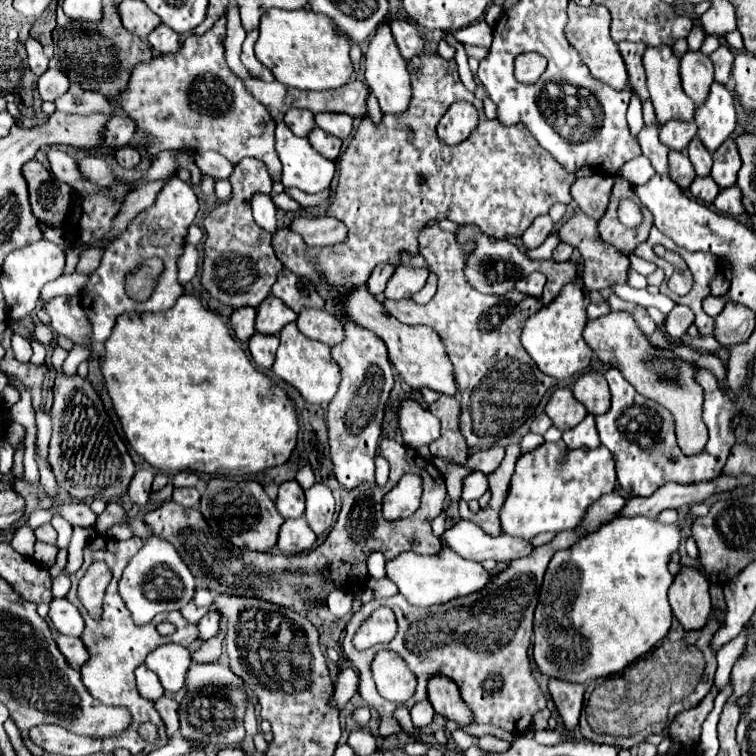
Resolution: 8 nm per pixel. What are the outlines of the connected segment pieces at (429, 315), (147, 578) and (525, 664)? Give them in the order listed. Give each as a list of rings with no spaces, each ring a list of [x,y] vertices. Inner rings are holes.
[[[438,225],[424,227],[418,241],[420,255],[428,261],[430,271],[438,275],[438,291],[434,299],[428,305],[418,305],[414,301],[384,301],[384,307],[402,323],[430,325],[440,331],[456,371],[458,395],[456,399],[450,395],[440,395],[438,401],[428,405],[428,411],[442,421],[442,437],[430,445],[430,451],[434,457],[464,465],[470,451],[468,447],[488,449],[500,435],[514,433],[534,415],[544,393],[558,383],[556,379],[544,375],[536,363],[532,363],[520,343],[520,329],[532,313],[542,309],[542,301],[516,289],[504,295],[494,295],[492,301],[490,295],[482,295],[470,287],[464,279],[464,267],[474,243],[458,243],[454,233],[442,231]],[[444,311],[448,311],[448,319],[444,319]]]
[[[162,537],[146,539],[142,551],[134,555],[120,579],[120,595],[136,623],[148,623],[154,615],[164,611],[180,611],[186,603],[192,601],[194,589],[196,583],[188,565],[182,561],[174,545]]]
[[[562,531],[550,543],[536,547],[528,557],[510,561],[510,565],[504,571],[500,571],[494,579],[490,579],[490,583],[482,591],[456,597],[444,605],[420,609],[412,607],[402,595],[394,595],[390,599],[380,601],[372,599],[370,603],[362,605],[358,613],[352,615],[350,623],[346,625],[342,649],[346,655],[372,655],[372,659],[382,649],[396,651],[406,661],[408,669],[416,675],[418,681],[416,693],[412,695],[412,699],[402,703],[404,707],[412,707],[414,703],[426,699],[426,679],[434,675],[434,671],[442,671],[458,685],[460,697],[472,709],[476,723],[496,725],[508,733],[524,735],[532,727],[534,713],[546,707],[546,695],[542,693],[532,673],[528,657],[538,591],[552,555],[558,549],[570,547],[576,539],[580,537],[574,531]],[[380,605],[390,607],[394,611],[398,621],[398,633],[392,639],[392,643],[374,645],[370,649],[358,651],[352,645],[352,635],[364,621],[364,611],[374,611]],[[492,673],[504,677],[504,687],[496,693],[486,693],[482,689],[482,681]]]

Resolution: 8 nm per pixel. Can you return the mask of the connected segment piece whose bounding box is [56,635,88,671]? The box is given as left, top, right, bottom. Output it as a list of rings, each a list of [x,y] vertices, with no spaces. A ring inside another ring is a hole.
[[[58,635],[56,643],[58,643],[60,651],[64,653],[64,657],[68,659],[68,663],[72,667],[76,667],[76,671],[80,671],[80,667],[88,661],[88,651],[86,651],[82,639],[72,639],[72,637]]]

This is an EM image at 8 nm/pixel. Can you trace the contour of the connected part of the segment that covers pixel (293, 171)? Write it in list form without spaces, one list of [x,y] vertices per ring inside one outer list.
[[[286,123],[276,125],[276,151],[284,165],[284,187],[296,187],[304,193],[320,193],[330,187],[336,175],[334,163],[316,153],[306,137],[296,137]]]

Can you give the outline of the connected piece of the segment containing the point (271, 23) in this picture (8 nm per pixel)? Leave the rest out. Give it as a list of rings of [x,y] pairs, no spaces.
[[[270,9],[260,23],[260,39],[256,43],[256,59],[266,65],[276,81],[302,89],[302,91],[326,91],[348,83],[352,75],[350,43],[332,35],[332,23],[324,21],[324,15],[316,15],[312,9]]]

